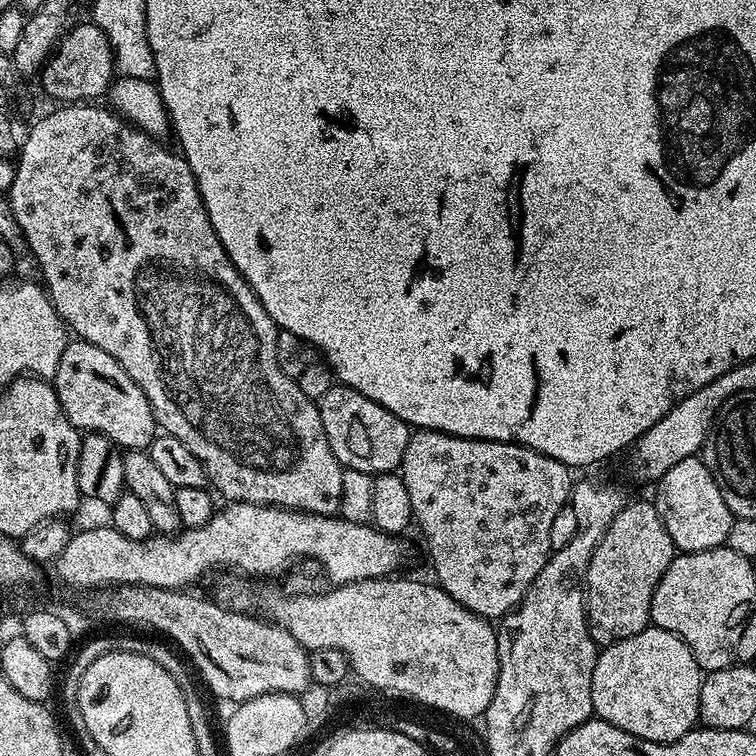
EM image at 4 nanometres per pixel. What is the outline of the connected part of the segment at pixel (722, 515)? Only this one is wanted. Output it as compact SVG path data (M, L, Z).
M699 455L686 458L678 462L678 466L666 470L655 488L656 509L676 549L680 552L697 552L727 545L734 517L730 506L726 506L726 498L722 498L722 490L718 490L718 482L714 482Z

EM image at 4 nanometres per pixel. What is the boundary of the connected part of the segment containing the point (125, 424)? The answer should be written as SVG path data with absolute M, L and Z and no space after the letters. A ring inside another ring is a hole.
M79 338L69 339L62 358L58 358L54 387L66 418L70 418L81 433L102 434L121 450L151 449L158 435L158 425L150 402L134 378L130 378L106 350L98 350L98 346Z

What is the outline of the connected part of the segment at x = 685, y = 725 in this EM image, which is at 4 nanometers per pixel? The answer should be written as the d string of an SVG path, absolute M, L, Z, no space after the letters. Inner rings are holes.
M649 625L638 634L599 651L591 679L593 713L599 719L647 741L663 744L676 741L690 732L699 719L700 699L696 696L696 672L699 669L693 652L680 638L656 625Z

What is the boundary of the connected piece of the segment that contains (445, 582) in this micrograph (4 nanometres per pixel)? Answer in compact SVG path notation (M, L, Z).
M426 428L412 432L410 442L406 446L406 454L402 454L398 475L404 480L406 491L409 494L409 505L412 507L415 527L420 527L420 532L424 535L425 542L428 543L428 556L432 559L433 570L436 571L435 583L443 588L446 594L450 594L450 598L454 598L454 602L466 606L466 610L483 616L489 622L499 621L506 613L514 611L522 602L522 598L534 582L534 578L538 578L542 566L546 566L548 557L553 553L550 544L550 526L558 512L569 503L574 487L574 476L570 469L562 462L558 462L538 450L530 450L521 444L462 438Z

